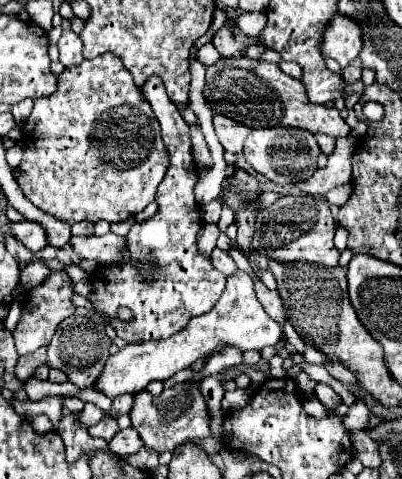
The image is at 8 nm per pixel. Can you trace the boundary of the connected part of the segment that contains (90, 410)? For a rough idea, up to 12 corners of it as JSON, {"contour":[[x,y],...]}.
{"contour":[[86,403],[78,413],[84,427],[96,425],[104,411],[94,403]]}

